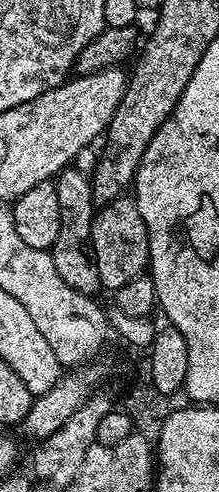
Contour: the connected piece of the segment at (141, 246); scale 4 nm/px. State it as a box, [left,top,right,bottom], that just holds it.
[93,197,149,293]

